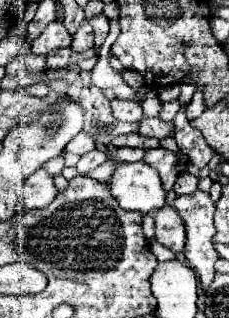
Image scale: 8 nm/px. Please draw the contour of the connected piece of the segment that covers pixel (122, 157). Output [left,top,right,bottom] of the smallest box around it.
[115,148,145,162]

